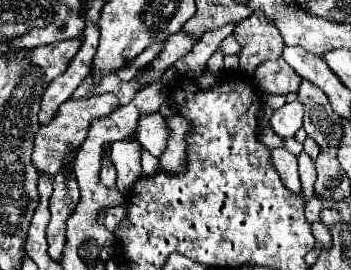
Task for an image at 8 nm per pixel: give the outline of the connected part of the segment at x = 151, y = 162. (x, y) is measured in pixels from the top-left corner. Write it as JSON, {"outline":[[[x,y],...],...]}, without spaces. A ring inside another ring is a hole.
{"outline":[[[142,147],[142,171],[144,171],[146,175],[150,175],[150,173],[154,173],[156,169],[160,169],[158,157],[154,157],[152,153],[148,153],[148,151]]]}

